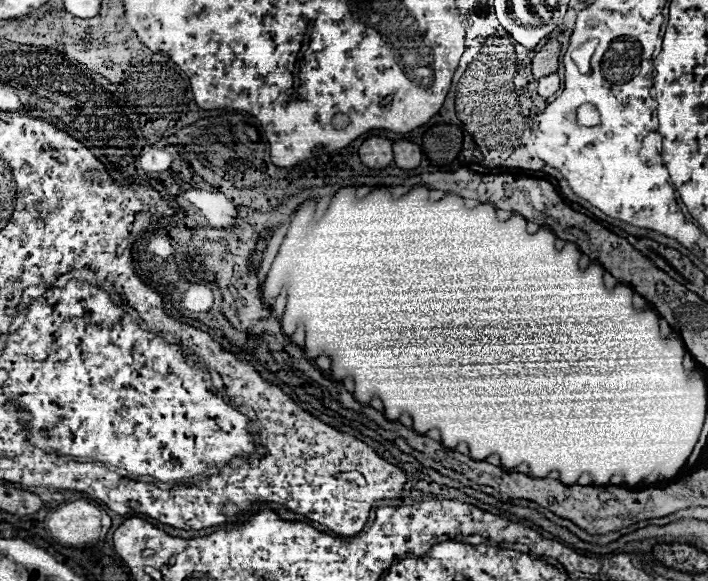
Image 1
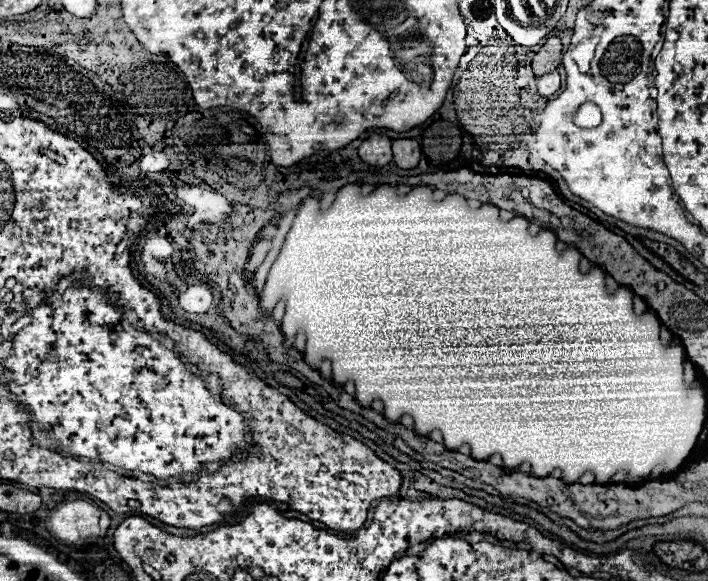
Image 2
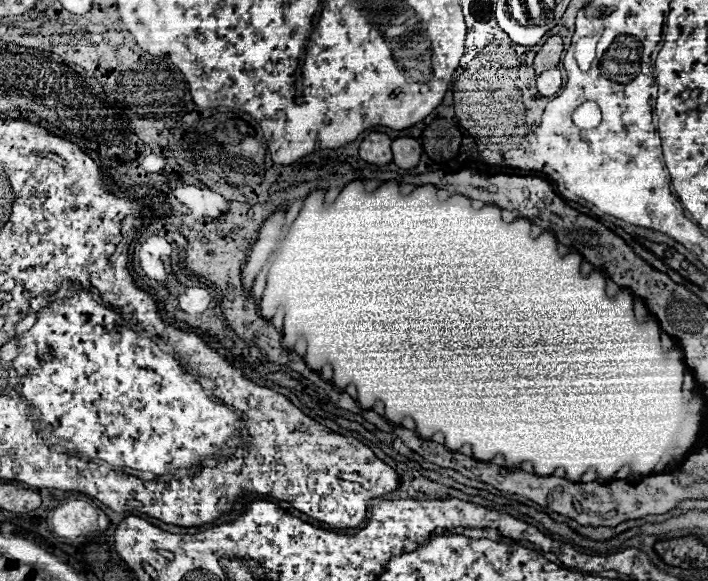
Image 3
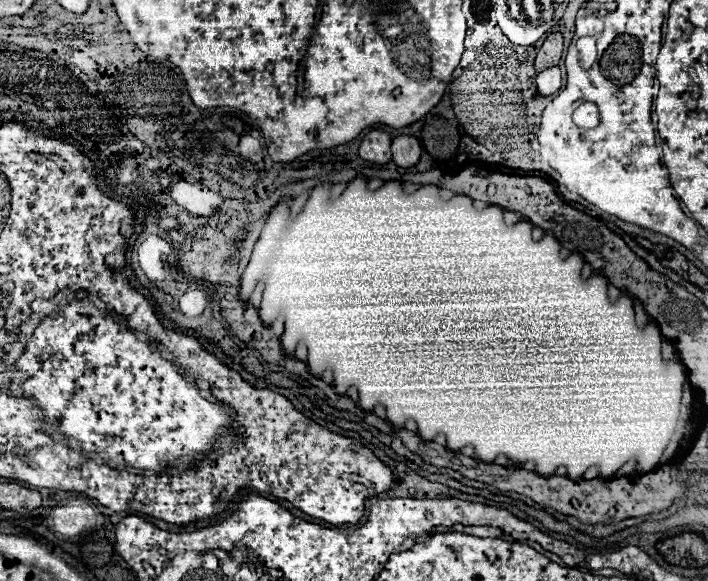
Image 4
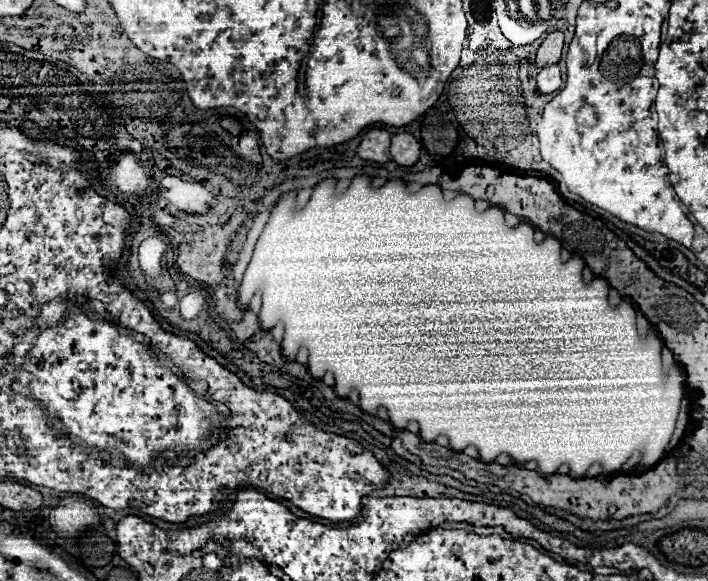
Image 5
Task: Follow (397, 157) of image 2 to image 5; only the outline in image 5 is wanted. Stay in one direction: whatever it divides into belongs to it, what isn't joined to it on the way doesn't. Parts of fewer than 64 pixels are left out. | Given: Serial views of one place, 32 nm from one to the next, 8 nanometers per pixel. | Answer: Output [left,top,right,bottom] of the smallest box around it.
[392,134,420,166]

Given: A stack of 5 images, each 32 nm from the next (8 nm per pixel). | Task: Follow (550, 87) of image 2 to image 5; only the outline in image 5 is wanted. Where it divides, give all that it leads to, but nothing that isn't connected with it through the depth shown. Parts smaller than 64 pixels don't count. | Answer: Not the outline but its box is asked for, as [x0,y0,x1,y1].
[538,64,562,94]

